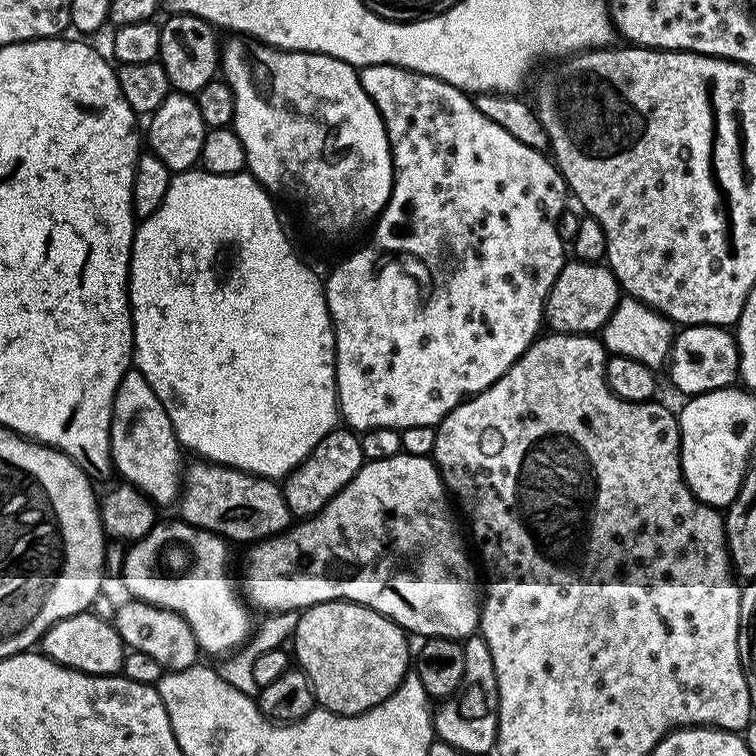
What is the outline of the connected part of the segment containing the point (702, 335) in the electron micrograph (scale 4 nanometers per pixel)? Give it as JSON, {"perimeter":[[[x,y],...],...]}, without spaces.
{"perimeter":[[[694,324],[684,326],[675,333],[672,341],[672,353],[668,355],[666,372],[672,375],[672,384],[685,397],[702,395],[706,391],[718,390],[735,385],[738,380],[738,346],[735,335],[727,327],[714,324]]]}

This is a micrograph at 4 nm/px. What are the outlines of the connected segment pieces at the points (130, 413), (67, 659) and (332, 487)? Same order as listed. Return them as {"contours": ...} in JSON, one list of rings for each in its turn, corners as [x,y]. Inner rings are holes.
{"contours":[[[[129,370],[116,391],[112,407],[112,467],[147,496],[153,505],[177,503],[182,487],[182,449],[158,394],[141,372]]],[[[95,611],[79,612],[70,618],[62,618],[40,639],[38,648],[67,668],[85,672],[91,676],[115,676],[124,667],[126,645],[124,639],[116,633],[115,623],[111,619],[103,620]]],[[[352,430],[343,431],[325,432],[322,442],[318,442],[316,449],[293,472],[289,472],[283,481],[284,497],[293,517],[307,518],[321,512],[330,502],[330,498],[334,498],[338,490],[346,487],[350,478],[354,478],[354,474],[358,474],[360,467],[366,463],[360,436]]]]}

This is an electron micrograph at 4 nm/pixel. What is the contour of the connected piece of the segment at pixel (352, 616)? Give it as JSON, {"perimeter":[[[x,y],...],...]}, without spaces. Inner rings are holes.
{"perimeter":[[[331,600],[315,604],[313,608],[305,608],[300,612],[300,621],[294,635],[294,660],[310,678],[319,707],[343,716],[353,716],[370,710],[386,698],[390,698],[390,694],[394,694],[394,690],[398,690],[405,676],[409,675],[410,652],[408,656],[407,639],[409,640],[409,637],[403,628],[372,608],[349,600]]]}

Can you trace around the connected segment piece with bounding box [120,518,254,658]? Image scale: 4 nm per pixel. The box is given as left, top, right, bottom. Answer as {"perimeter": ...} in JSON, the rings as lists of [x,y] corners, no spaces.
{"perimeter":[[[173,518],[165,524],[164,521],[157,522],[141,540],[135,541],[129,548],[132,549],[125,554],[120,564],[120,576],[124,579],[124,588],[131,599],[165,608],[182,617],[190,630],[194,630],[196,645],[200,647],[201,653],[209,652],[212,656],[224,658],[249,642],[254,632],[253,613],[242,599],[242,588],[237,577],[236,580],[232,577],[232,568],[228,565],[230,544],[223,536]]]}

